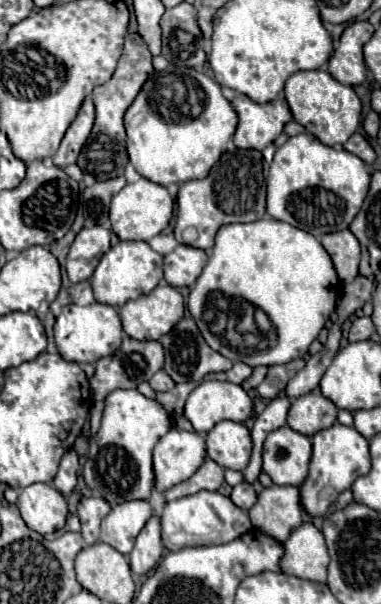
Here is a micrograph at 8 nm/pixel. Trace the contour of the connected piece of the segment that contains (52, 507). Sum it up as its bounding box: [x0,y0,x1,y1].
[17,483,69,535]

